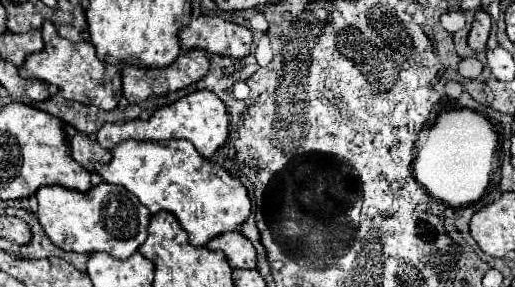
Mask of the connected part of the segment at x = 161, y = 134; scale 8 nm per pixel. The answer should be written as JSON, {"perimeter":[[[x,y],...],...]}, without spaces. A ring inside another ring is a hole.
{"perimeter":[[[196,90],[164,108],[158,108],[146,122],[144,120],[126,120],[122,124],[110,124],[106,122],[98,132],[96,140],[102,148],[110,150],[122,140],[168,140],[168,138],[186,138],[194,144],[200,156],[210,158],[228,138],[228,116],[224,102],[214,94],[206,90]]]}

